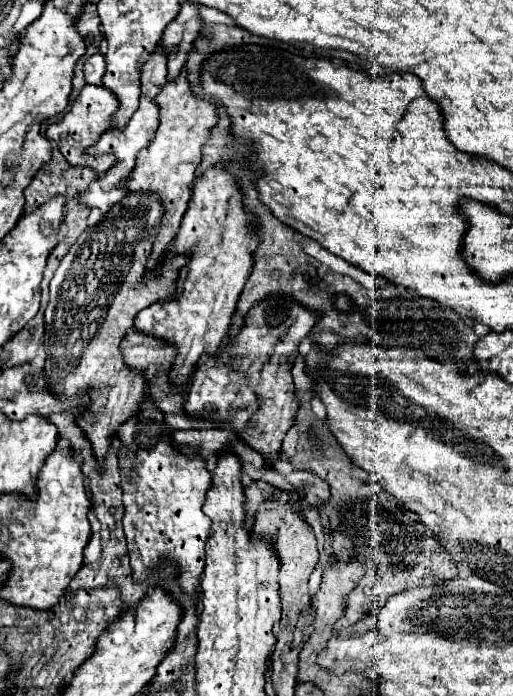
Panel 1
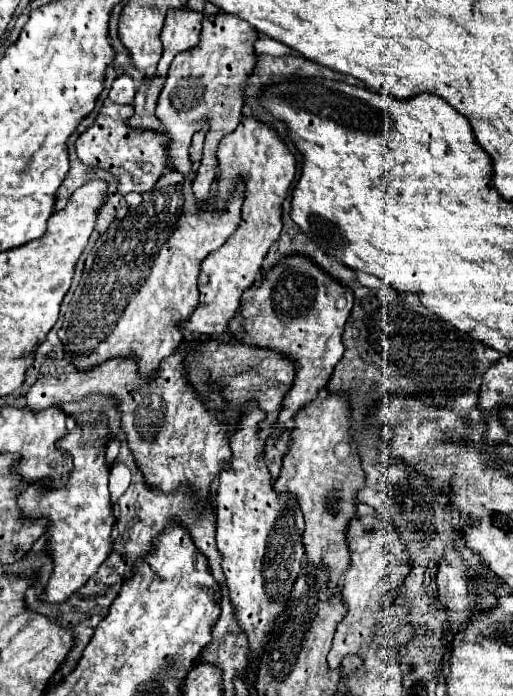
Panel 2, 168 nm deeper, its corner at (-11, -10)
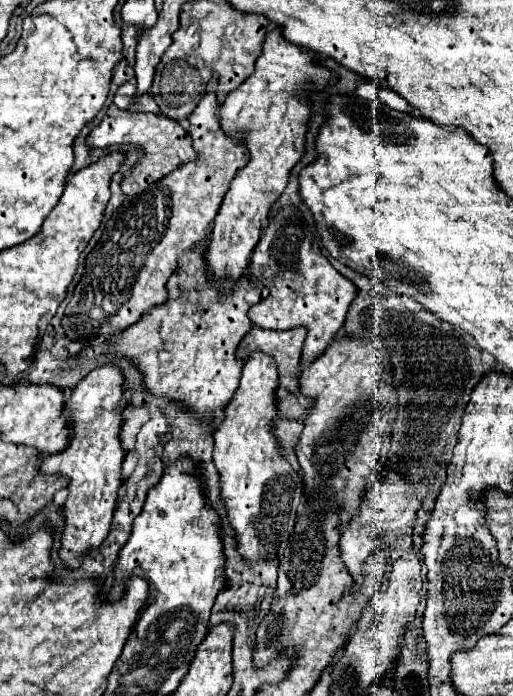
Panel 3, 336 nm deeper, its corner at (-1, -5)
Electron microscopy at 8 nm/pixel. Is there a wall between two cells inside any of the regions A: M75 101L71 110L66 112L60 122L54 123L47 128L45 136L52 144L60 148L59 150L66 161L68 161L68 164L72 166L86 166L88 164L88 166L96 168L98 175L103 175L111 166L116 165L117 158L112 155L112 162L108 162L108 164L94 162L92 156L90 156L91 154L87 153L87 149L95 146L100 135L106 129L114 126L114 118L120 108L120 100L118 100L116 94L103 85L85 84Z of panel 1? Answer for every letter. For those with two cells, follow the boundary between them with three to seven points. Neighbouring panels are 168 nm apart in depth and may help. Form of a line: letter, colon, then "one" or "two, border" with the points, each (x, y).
A: one

